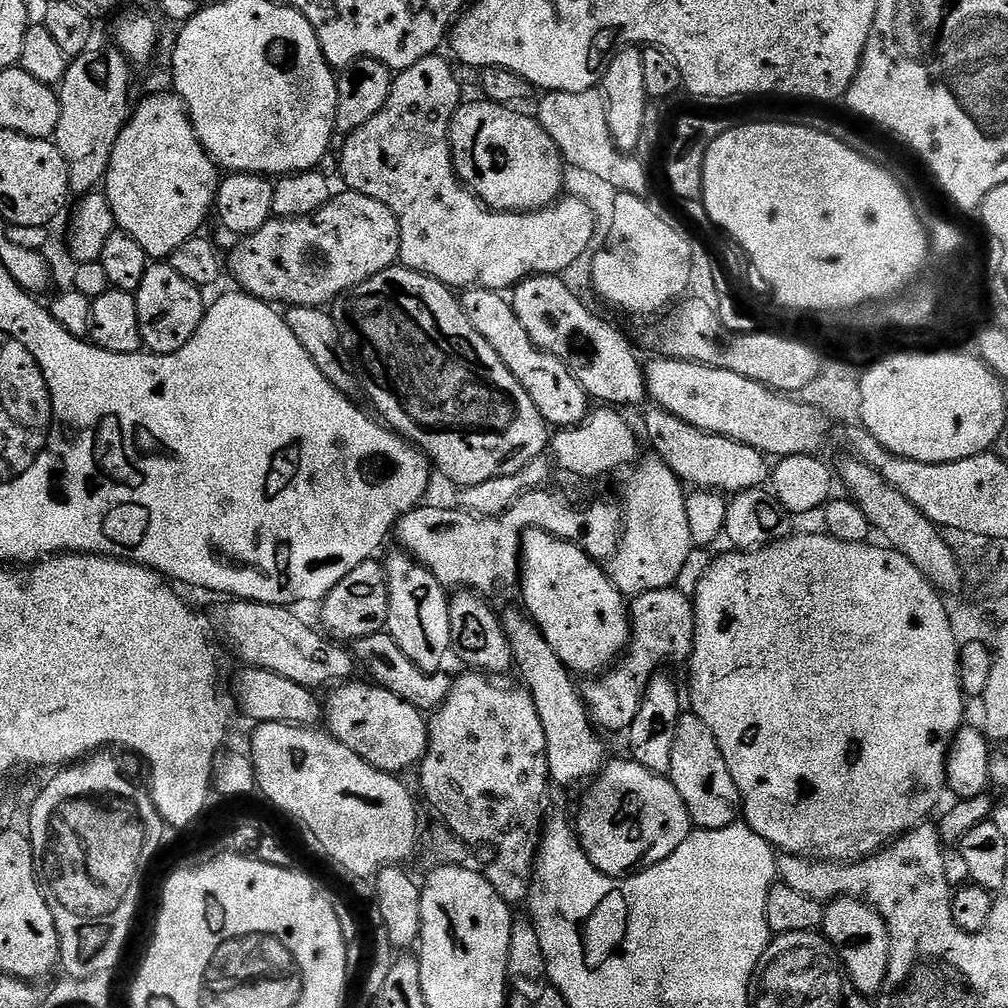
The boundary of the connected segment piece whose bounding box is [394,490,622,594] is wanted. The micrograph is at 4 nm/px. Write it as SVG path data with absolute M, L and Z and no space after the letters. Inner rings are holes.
M544 491L524 492L499 516L475 515L449 506L440 509L421 506L410 510L397 522L394 536L400 539L404 547L401 549L422 567L429 568L445 589L461 588L477 594L488 594L495 584L517 583L520 537L527 528L541 528L552 536L573 541L597 562L607 561L616 552L622 531L622 512L617 505L616 508L612 504L571 508L554 493Z

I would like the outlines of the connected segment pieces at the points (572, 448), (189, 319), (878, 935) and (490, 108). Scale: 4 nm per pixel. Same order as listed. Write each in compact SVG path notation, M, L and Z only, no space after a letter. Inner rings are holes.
M600 406L589 411L584 423L575 428L565 428L557 431L550 440L550 456L564 472L572 476L581 476L584 480L592 480L595 476L608 476L619 468L627 469L635 465L636 436L632 428L619 416L619 411L608 406Z
M156 262L146 268L144 276L141 278L140 288L134 293L134 299L138 310L138 326L144 339L143 347L149 353L157 356L169 356L182 350L182 346L186 346L190 342L190 338L198 330L206 311L206 300L204 304L204 296L200 292L203 291L197 285L186 282L186 278L182 278L182 274L178 274L172 268L171 263Z
M850 896L839 897L825 907L822 935L832 945L850 983L860 991L861 996L872 998L884 987L884 980L888 976L888 931L884 920L877 914L876 909L863 900L854 900Z
M483 98L477 100L477 104L461 103L452 116L450 125L452 164L461 184L474 193L485 208L494 212L539 212L542 208L555 205L565 191L566 161L560 155L558 146L554 146L550 134L546 134L539 119L535 115L527 116L524 112L516 112L520 110L506 104L492 104Z

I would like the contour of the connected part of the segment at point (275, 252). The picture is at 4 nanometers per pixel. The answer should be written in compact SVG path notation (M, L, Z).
M344 190L344 193L333 195L326 206L322 206L322 210L318 210L309 216L299 216L293 220L283 218L273 218L267 224L262 226L262 230L258 230L254 234L243 237L239 241L240 244L232 252L232 257L227 257L226 268L232 271L232 276L237 280L239 287L243 289L249 296L254 296L258 300L265 301L273 306L310 306L311 308L319 308L328 306L335 301L337 296L343 296L350 289L358 287L362 282L366 282L370 278L374 278L374 274L378 274L382 270L393 267L400 259L400 227L398 220L394 218L394 214L390 210L390 206L386 206L382 202L378 202L374 198L370 198L366 194L358 194L351 190Z

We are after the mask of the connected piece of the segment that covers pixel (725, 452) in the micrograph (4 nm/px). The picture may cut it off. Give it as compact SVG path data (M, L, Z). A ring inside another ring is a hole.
M649 407L644 416L644 432L653 453L659 456L685 485L696 490L711 490L721 494L745 492L763 485L770 476L770 464L763 452L725 436L715 436L698 430L665 408Z

